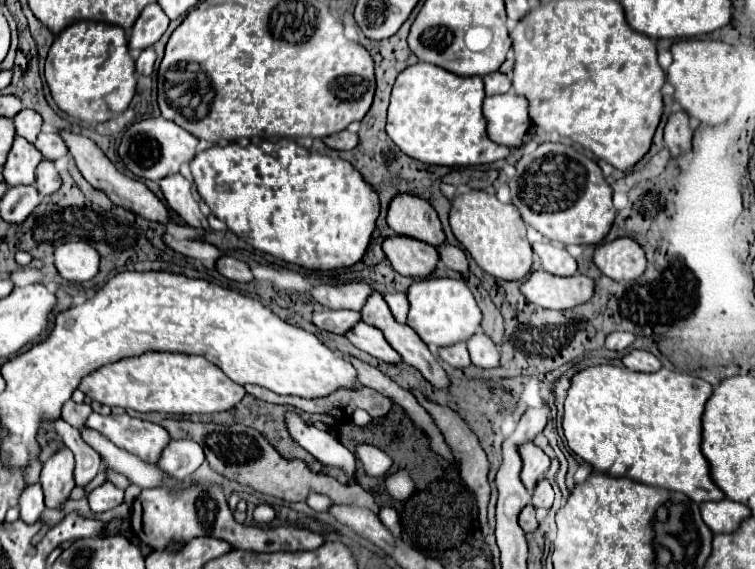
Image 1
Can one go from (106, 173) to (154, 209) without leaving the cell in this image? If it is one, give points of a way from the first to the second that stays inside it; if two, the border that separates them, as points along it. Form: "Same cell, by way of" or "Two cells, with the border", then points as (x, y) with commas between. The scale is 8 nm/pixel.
Same cell, by way of (130, 195)

